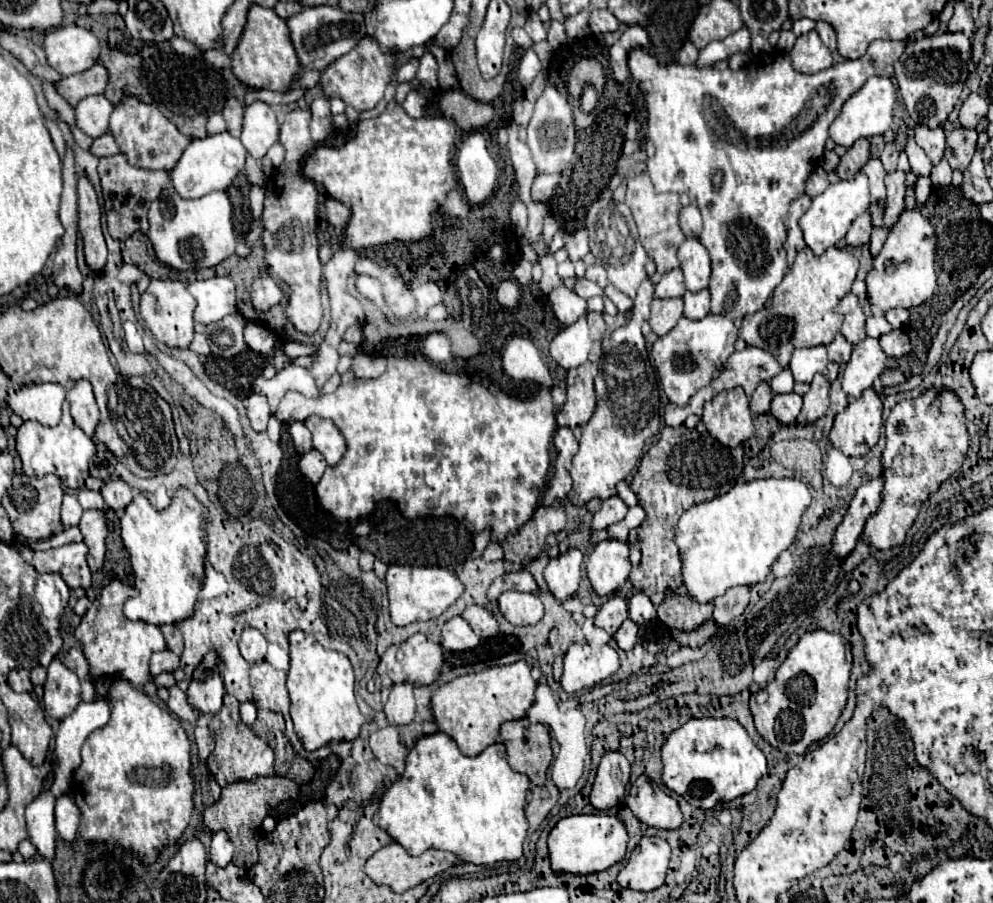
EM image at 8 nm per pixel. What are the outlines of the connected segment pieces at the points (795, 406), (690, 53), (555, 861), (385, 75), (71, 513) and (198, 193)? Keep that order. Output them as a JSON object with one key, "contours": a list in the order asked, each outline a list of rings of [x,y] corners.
{"contours":[[[[788,392],[788,394],[776,394],[772,398],[772,408],[770,408],[770,414],[784,426],[788,424],[794,424],[798,414],[802,410],[802,396],[794,394],[794,392]]],[[[686,42],[680,52],[678,52],[678,62],[684,64],[684,66],[694,66],[696,60],[698,60],[698,48],[692,44],[692,42]]],[[[574,814],[562,818],[548,836],[550,862],[554,872],[572,872],[572,874],[590,874],[600,872],[626,856],[628,832],[620,818],[608,814]]],[[[366,38],[362,40],[362,44],[358,44],[358,48],[354,48],[354,52],[348,52],[346,56],[342,56],[342,60],[336,60],[334,64],[330,64],[330,68],[324,70],[320,86],[328,98],[340,98],[346,104],[354,106],[358,112],[366,112],[384,98],[386,84],[394,70],[394,56],[380,52],[378,42]]],[[[64,494],[64,502],[62,502],[62,512],[60,512],[60,520],[62,524],[68,526],[78,526],[80,518],[82,518],[84,510],[78,502],[78,498],[74,494]]],[[[220,132],[210,134],[202,140],[192,140],[180,156],[176,168],[170,172],[170,180],[182,198],[202,198],[208,192],[226,190],[232,184],[232,180],[244,170],[244,166],[246,148],[242,146],[240,138],[234,138],[228,132]]]]}

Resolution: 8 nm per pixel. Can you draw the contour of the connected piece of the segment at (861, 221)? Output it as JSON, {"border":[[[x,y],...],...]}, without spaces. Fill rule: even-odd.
{"border":[[[866,210],[864,214],[860,214],[852,226],[850,226],[850,232],[846,234],[846,242],[850,246],[862,246],[866,242],[870,242],[870,234],[872,234],[872,212]]]}

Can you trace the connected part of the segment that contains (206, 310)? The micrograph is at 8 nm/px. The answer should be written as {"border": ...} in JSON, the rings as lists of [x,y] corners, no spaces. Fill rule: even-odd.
{"border":[[[214,276],[208,280],[194,280],[188,284],[190,294],[196,298],[198,306],[194,310],[194,320],[200,324],[212,324],[222,320],[236,310],[234,282],[228,276]]]}

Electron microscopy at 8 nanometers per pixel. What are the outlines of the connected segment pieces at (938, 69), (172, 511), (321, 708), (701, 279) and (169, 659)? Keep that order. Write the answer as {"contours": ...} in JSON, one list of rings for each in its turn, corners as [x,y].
{"contours":[[[[960,32],[924,36],[922,40],[906,48],[906,52],[894,64],[896,70],[894,78],[898,82],[898,90],[902,94],[906,110],[916,124],[938,128],[946,122],[968,78],[968,60],[970,60],[970,40]]],[[[186,488],[176,490],[166,510],[156,510],[144,494],[134,496],[120,518],[120,536],[130,554],[134,586],[139,594],[125,602],[126,618],[162,626],[186,620],[194,614],[198,592],[206,580],[206,524],[208,510]]],[[[290,632],[290,670],[286,688],[290,692],[290,716],[294,730],[306,750],[318,750],[332,740],[356,740],[366,718],[354,696],[354,672],[346,654],[326,650],[312,634]]],[[[684,240],[678,248],[680,268],[684,272],[684,284],[690,292],[700,292],[708,288],[710,278],[710,256],[698,240]]],[[[162,650],[162,652],[154,652],[150,658],[150,674],[158,676],[160,672],[174,672],[180,664],[180,656],[174,654],[172,650]]]]}

